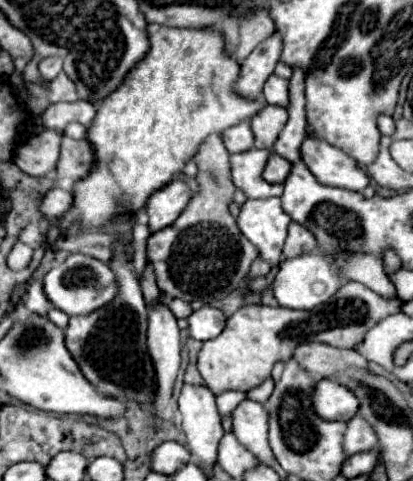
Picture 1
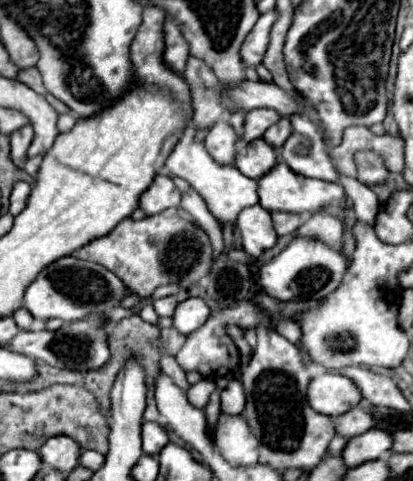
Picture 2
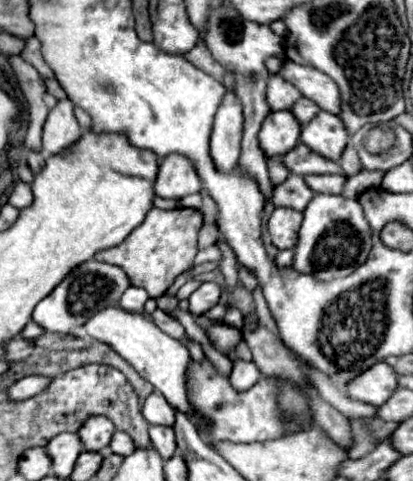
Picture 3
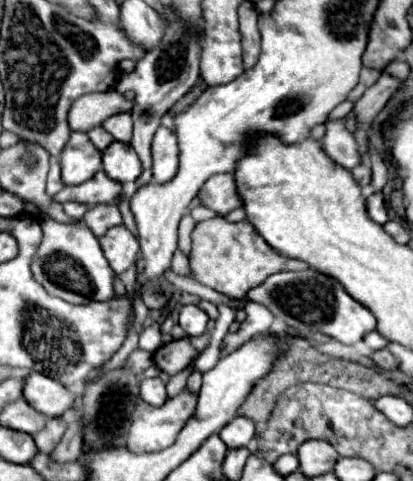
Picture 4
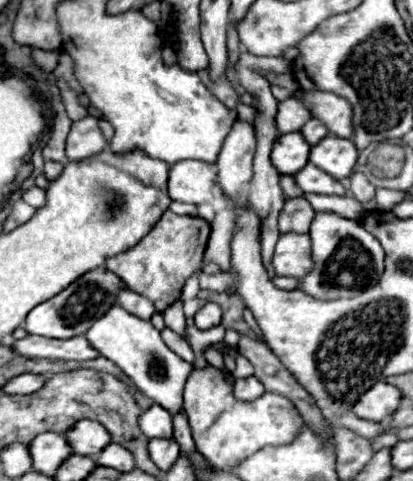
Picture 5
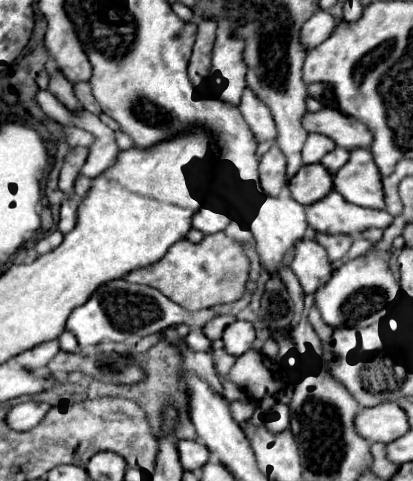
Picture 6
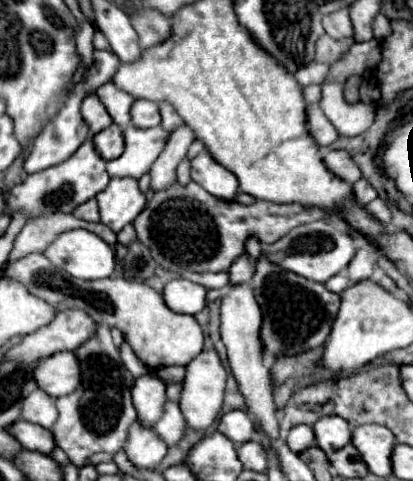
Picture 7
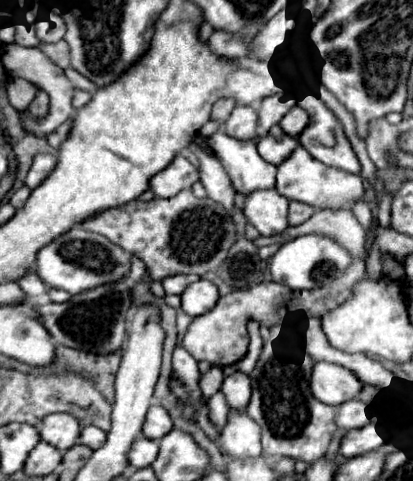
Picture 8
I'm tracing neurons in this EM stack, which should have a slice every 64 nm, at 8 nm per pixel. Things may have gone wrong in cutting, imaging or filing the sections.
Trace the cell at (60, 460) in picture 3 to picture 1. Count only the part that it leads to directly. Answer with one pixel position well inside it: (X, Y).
(24, 479)

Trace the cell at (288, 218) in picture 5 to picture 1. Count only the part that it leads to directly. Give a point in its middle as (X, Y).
(300, 242)

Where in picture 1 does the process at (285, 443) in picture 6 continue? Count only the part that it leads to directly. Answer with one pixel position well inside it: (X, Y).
(266, 480)

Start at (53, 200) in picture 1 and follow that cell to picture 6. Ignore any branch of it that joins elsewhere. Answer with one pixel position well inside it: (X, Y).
(69, 210)

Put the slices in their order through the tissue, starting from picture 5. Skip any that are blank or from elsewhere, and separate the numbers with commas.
5, 3, 4, 6, 2, 8, 7, 1

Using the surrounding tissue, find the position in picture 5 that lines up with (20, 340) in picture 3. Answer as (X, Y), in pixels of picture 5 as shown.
(11, 340)

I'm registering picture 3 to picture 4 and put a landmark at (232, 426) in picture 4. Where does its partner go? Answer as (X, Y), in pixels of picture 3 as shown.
(166, 409)

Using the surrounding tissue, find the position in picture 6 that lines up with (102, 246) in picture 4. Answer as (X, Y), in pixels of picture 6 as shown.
(335, 267)

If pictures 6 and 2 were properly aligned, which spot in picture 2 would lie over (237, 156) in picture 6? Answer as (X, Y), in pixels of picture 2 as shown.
(184, 133)

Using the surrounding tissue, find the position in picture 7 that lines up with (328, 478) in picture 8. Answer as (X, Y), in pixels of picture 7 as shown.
(57, 473)

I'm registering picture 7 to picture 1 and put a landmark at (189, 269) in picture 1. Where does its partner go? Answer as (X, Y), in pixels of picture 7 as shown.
(201, 241)

